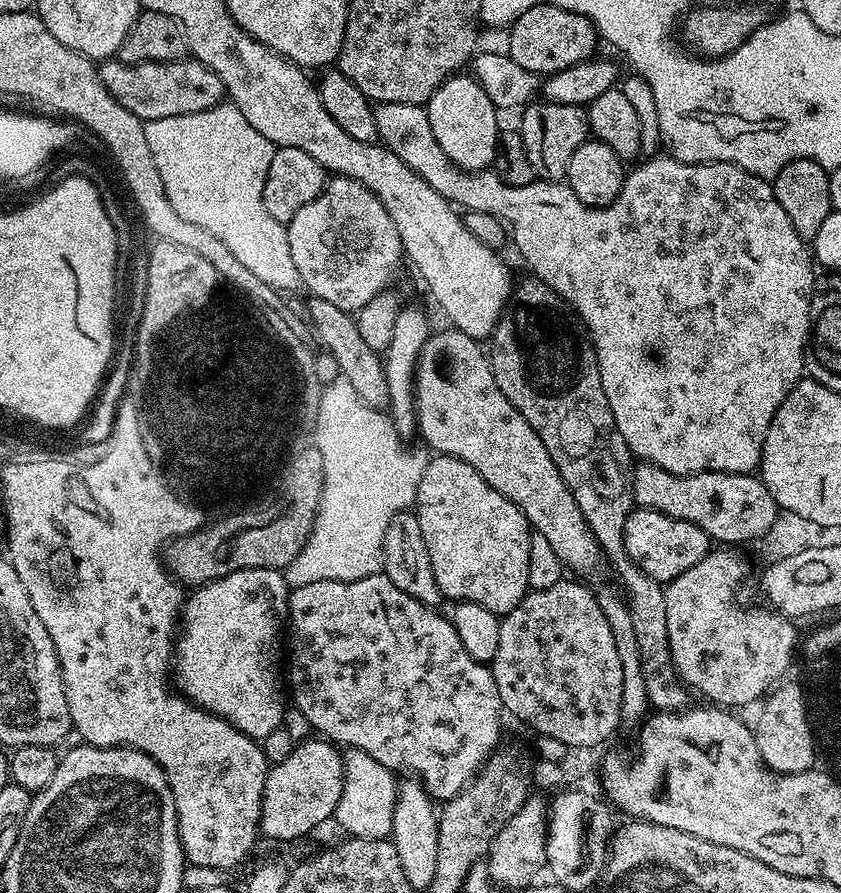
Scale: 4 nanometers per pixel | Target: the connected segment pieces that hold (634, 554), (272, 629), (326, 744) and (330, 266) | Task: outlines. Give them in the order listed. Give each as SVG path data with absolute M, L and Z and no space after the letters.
M633 507L627 518L624 541L633 563L650 578L667 582L709 555L710 537L694 522L679 520L654 508Z
M274 568L269 572L240 572L240 576L229 577L224 584L216 584L216 588L200 596L196 608L192 608L196 620L192 620L192 632L188 632L188 644L184 644L184 656L188 656L188 688L213 713L257 742L263 742L270 730L284 724L286 696L280 693L282 656L276 651L282 648L282 621L288 615L289 591L283 571Z
M304 738L297 743L296 748L283 762L271 765L268 777L264 783L264 793L260 803L260 832L272 840L296 840L307 832L324 824L337 815L340 800L344 798L344 778L346 775L346 760L341 749L327 738Z
M333 175L331 179L324 185L324 189L318 194L318 198L314 198L314 202L310 202L306 206L302 206L302 210L298 210L298 214L294 214L294 218L286 226L288 230L288 241L290 242L290 258L294 258L294 266L298 266L298 274L301 275L301 282L305 289L312 291L311 295L315 299L338 306L342 311L355 314L359 312L362 306L366 306L366 302L370 302L370 298L374 298L380 292L385 291L389 287L388 279L392 276L392 271L396 268L396 263L402 260L402 249L400 246L400 235L394 226L394 222L390 218L390 214L386 210L383 202L365 185L362 181L356 180L350 176Z

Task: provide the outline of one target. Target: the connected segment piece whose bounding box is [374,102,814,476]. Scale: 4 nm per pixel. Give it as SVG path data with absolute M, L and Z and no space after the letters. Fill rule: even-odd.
M390 102L389 104L376 104L374 111L376 114L376 131L379 139L382 141L383 147L386 147L392 151L392 153L403 162L403 164L410 166L410 170L414 170L418 173L418 175L420 175L420 177L423 178L425 182L433 188L433 190L435 190L438 194L442 194L442 198L447 200L449 204L459 206L461 209L469 212L490 214L493 218L495 218L495 220L500 221L500 223L504 226L505 233L507 233L510 237L510 244L513 244L513 246L520 251L521 258L528 263L528 268L532 271L529 273L531 273L535 279L546 282L546 286L553 288L553 290L555 290L557 294L561 296L565 302L567 302L569 306L571 306L571 308L579 314L580 320L586 327L588 327L588 333L592 336L592 345L596 347L596 353L598 354L598 370L602 374L602 390L606 390L606 402L610 402L610 410L614 414L614 422L616 423L616 430L619 439L623 441L623 443L624 440L628 443L629 450L632 451L638 459L645 460L646 463L652 464L648 466L651 466L653 469L661 472L668 472L671 476L694 476L699 472L742 472L745 474L752 474L759 469L760 455L762 454L762 446L764 445L764 439L766 438L766 430L770 426L770 422L774 418L774 414L778 410L778 406L782 406L782 402L790 394L790 390L794 390L794 386L800 383L806 372L806 365L804 363L804 349L808 347L810 317L813 315L812 297L814 295L814 289L812 289L812 268L814 269L813 253L810 251L809 245L806 241L804 241L798 234L798 230L794 230L794 222L790 222L790 218L786 218L786 210L782 210L782 206L778 203L778 198L774 194L774 190L772 189L769 181L763 180L761 176L756 176L752 172L742 170L736 164L687 164L681 160L674 160L667 154L657 154L651 158L645 159L643 161L645 164L642 165L641 168L636 168L633 172L631 169L631 171L625 175L622 190L618 194L618 198L614 198L614 202L610 202L605 208L591 208L590 206L583 204L578 198L578 194L574 194L574 190L570 190L567 183L564 182L537 182L535 184L531 184L530 186L510 186L506 182L502 182L502 178L495 172L495 170L469 170L467 168L459 168L454 161L450 158L446 158L446 150L442 150L442 146L438 146L438 142L434 138L434 130L430 126L430 118L428 117L427 107L418 104ZM634 296L638 296L638 298L642 296L642 302L640 302L638 306L634 304L634 308L632 308L632 312L630 312L630 306L632 306L632 298L634 298ZM652 314L654 314L654 316L658 316L658 324L656 324L656 326L662 326L664 322L668 322L668 340L664 342L664 346L666 346L668 350L672 350L674 354L688 354L688 356L680 356L680 358L688 358L688 360L656 360L656 362L632 360L632 356L630 356L630 354L632 354L632 326L634 326L634 324L638 324L638 322L644 322L644 324L646 324L646 322L652 322ZM618 326L622 326L622 328L624 328L624 344L616 344L616 332L618 332Z

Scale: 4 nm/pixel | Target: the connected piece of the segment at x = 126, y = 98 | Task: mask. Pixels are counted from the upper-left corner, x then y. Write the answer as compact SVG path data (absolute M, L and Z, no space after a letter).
M109 58L99 65L98 71L106 90L143 122L201 112L226 96L218 74L195 58L147 60L141 64L124 64L119 58Z

